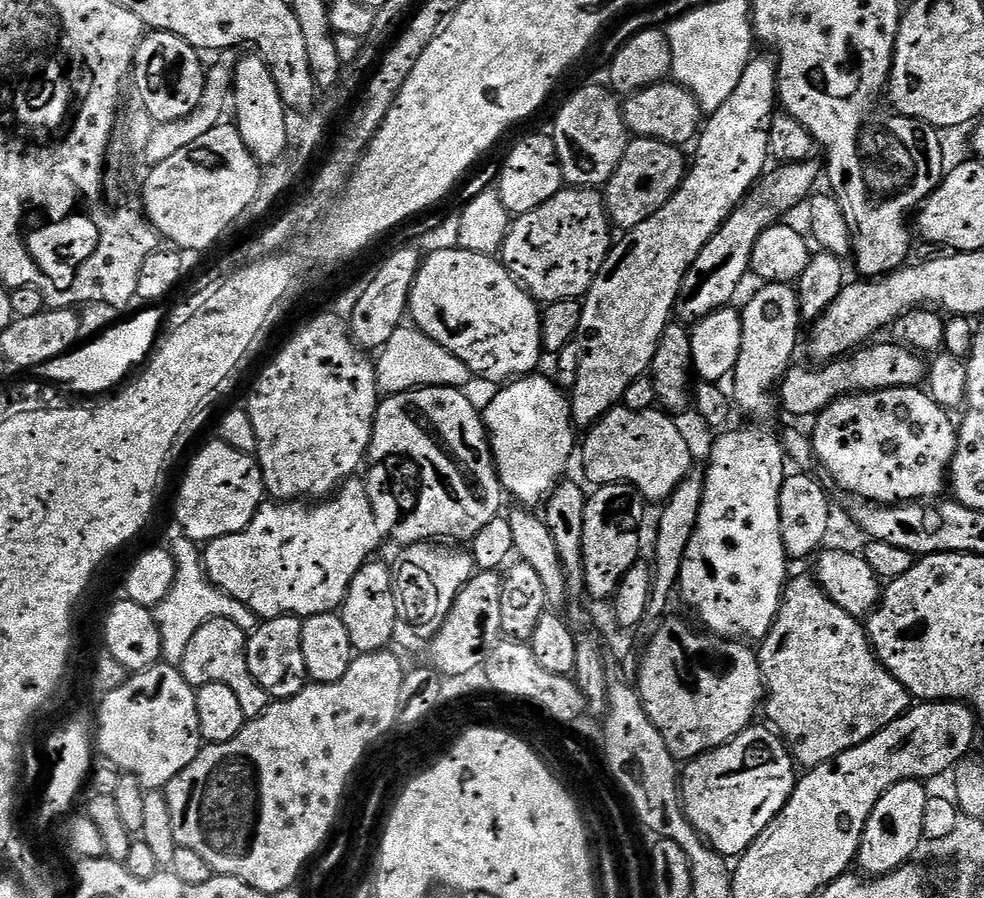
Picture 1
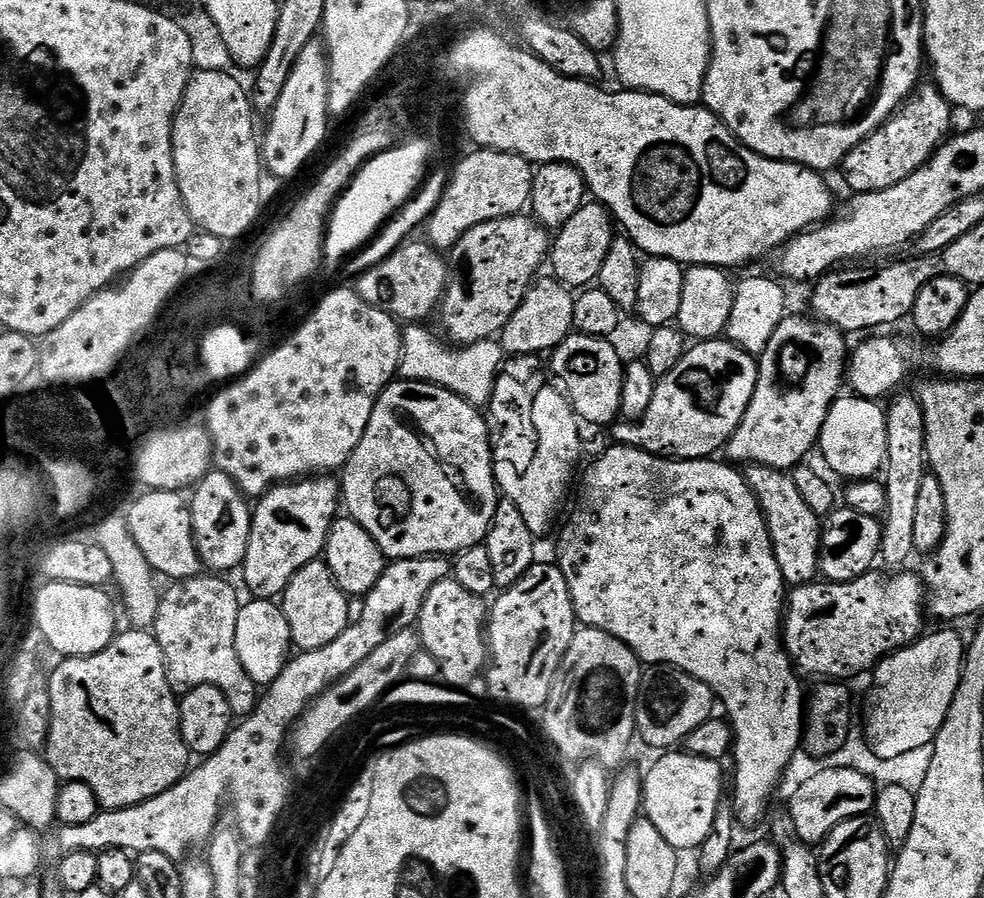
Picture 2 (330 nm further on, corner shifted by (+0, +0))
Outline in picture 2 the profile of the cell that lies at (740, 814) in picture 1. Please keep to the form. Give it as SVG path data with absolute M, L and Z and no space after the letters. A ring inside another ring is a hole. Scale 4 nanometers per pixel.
M672 750L660 754L652 764L652 769L642 776L644 799L642 812L647 820L658 826L662 838L678 850L699 849L706 842L706 834L714 826L714 814L722 802L724 792L724 772L715 760L701 756L691 756L686 750Z

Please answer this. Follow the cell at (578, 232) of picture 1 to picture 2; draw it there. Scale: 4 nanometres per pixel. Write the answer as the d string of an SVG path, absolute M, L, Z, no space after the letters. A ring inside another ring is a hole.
M528 214L482 222L466 230L466 234L462 234L459 242L450 249L448 285L444 287L444 299L440 301L438 309L438 317L440 316L441 322L444 323L444 332L449 336L447 339L456 346L467 346L474 342L493 339L504 329L506 322L510 322L514 310L518 310L522 298L537 279L536 271L543 264L545 267L549 256L549 229Z

